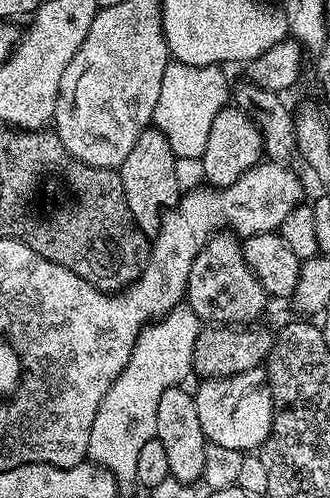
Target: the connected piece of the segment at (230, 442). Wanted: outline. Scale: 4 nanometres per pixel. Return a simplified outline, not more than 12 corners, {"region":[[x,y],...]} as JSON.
{"region":[[257,368],[210,378],[194,397],[205,439],[259,451],[272,390]]}

